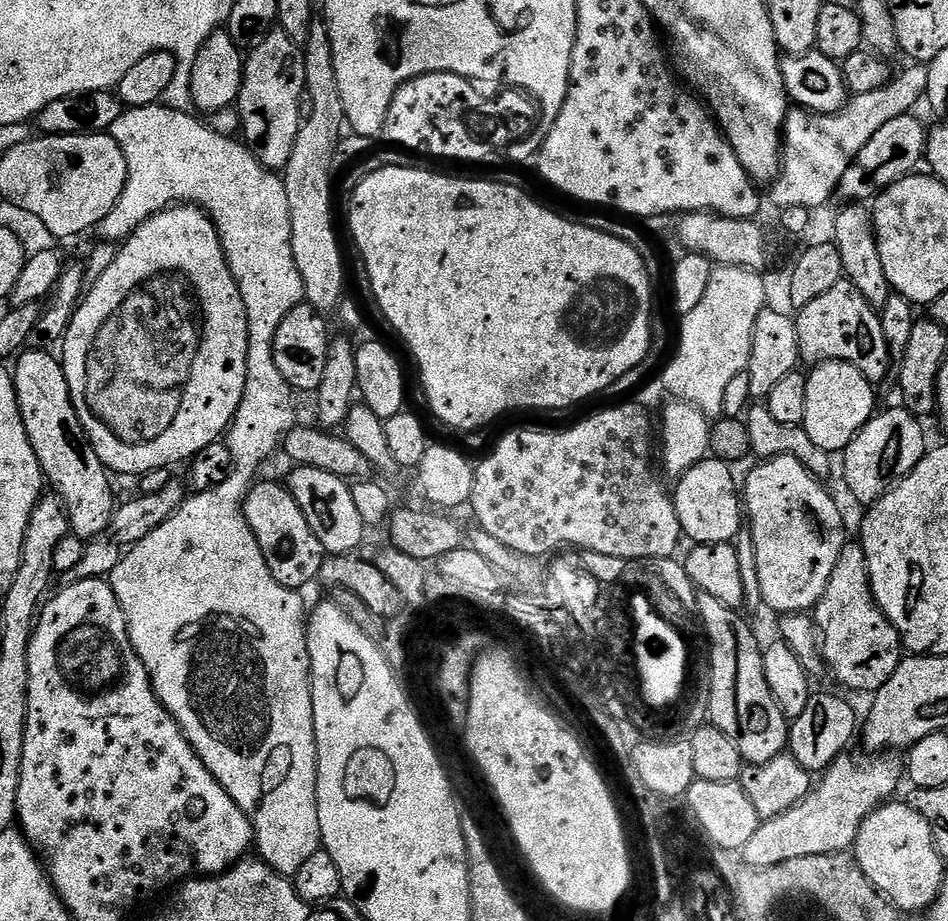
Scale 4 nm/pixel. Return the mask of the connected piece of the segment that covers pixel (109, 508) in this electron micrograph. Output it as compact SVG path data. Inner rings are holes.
M24 350L15 357L16 397L30 446L34 446L47 487L63 504L71 535L87 542L108 529L118 500L112 497L108 469L84 433L66 382L64 365L52 355L48 350Z

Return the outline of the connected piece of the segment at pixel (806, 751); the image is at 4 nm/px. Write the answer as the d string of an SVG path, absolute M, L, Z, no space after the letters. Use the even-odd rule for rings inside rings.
M818 691L812 694L806 710L791 721L788 730L787 751L807 772L823 774L840 756L849 751L848 743L858 736L856 712L840 696L827 696Z

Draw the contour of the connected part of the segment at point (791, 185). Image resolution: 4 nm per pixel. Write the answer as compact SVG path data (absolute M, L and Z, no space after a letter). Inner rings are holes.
M912 62L907 66L909 68L901 76L900 73L893 75L884 88L870 94L853 95L835 116L822 116L807 110L789 111L782 133L782 163L771 185L773 194L792 196L788 198L799 198L804 202L812 200L813 209L822 207L831 196L835 197L842 174L846 174L862 146L866 146L886 122L909 115L915 109L912 107L927 97L928 65Z

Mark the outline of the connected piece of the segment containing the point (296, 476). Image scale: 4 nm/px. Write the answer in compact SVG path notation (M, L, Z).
M296 466L286 479L288 492L302 506L302 514L306 514L306 522L310 522L310 530L318 534L318 542L322 542L325 553L333 556L346 556L355 553L365 543L366 529L358 509L354 506L354 494L349 481L343 476L335 476L326 470Z

